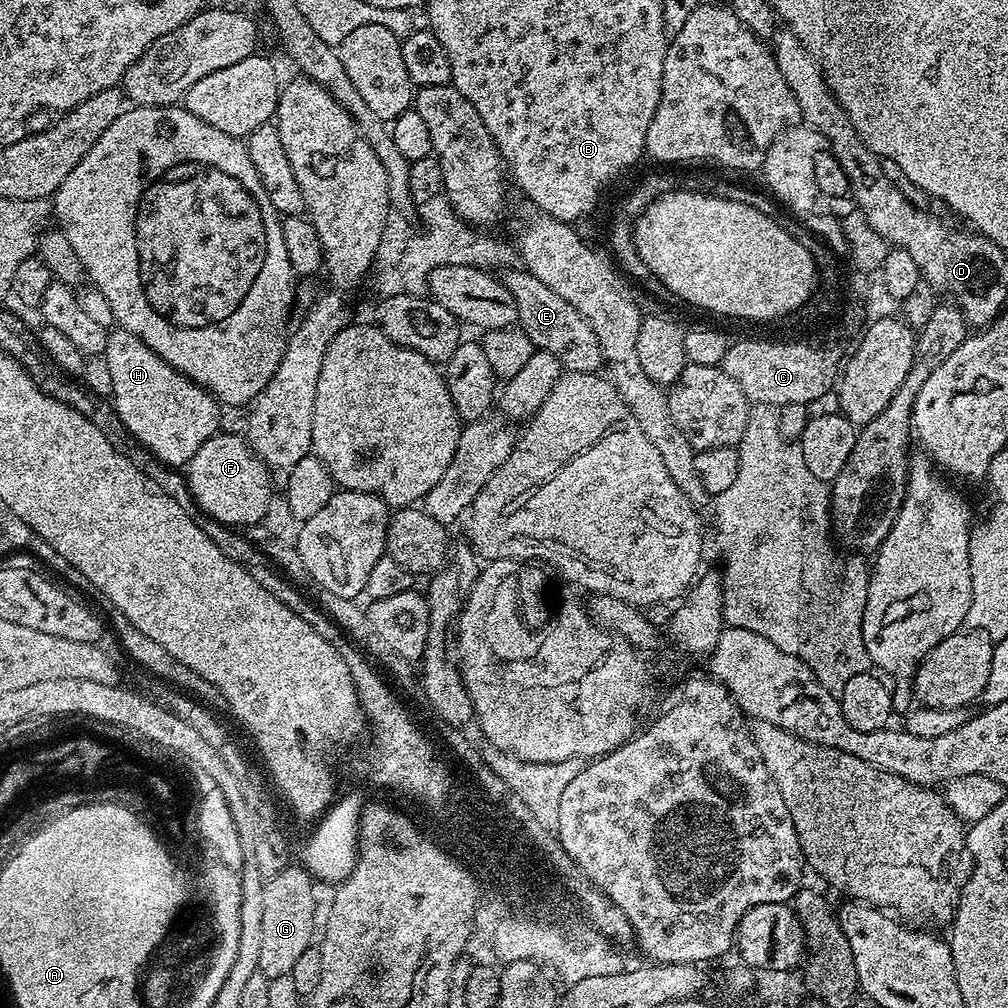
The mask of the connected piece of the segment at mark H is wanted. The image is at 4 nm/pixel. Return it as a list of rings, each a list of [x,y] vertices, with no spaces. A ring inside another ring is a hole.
[[[109,331],[102,353],[114,381],[110,400],[129,434],[156,459],[169,466],[184,466],[210,437],[220,432],[221,405],[211,392],[167,364],[134,334]]]

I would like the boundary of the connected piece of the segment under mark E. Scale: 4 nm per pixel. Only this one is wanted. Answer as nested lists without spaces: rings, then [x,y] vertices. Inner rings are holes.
[[[523,267],[505,271],[502,279],[510,294],[514,294],[518,306],[518,326],[530,338],[533,349],[554,354],[570,372],[601,371],[604,355],[598,334],[594,334],[590,322],[586,322],[586,318],[582,318],[582,314],[578,314],[578,310],[574,310],[562,294],[554,294],[542,278],[534,278],[534,274]]]

